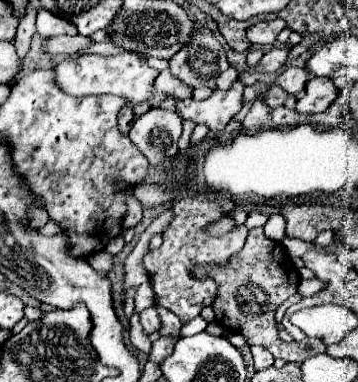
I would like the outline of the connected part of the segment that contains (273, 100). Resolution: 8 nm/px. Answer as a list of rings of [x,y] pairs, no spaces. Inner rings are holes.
[[[272,87],[266,95],[264,95],[264,101],[270,105],[270,107],[280,107],[280,105],[284,105],[284,101],[286,101],[286,97],[288,97],[288,93],[286,91],[282,91],[280,87]]]

